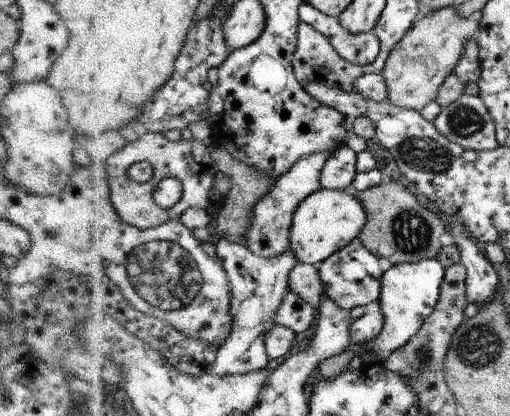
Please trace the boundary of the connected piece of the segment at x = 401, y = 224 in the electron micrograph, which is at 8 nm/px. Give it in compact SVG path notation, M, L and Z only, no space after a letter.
M397 182L380 184L359 192L356 196L367 212L367 226L364 226L359 240L367 250L380 259L390 260L390 264L416 263L424 259L437 259L440 252L440 236L446 232L444 222L436 216L433 207L426 208L418 196L414 196L406 186Z

